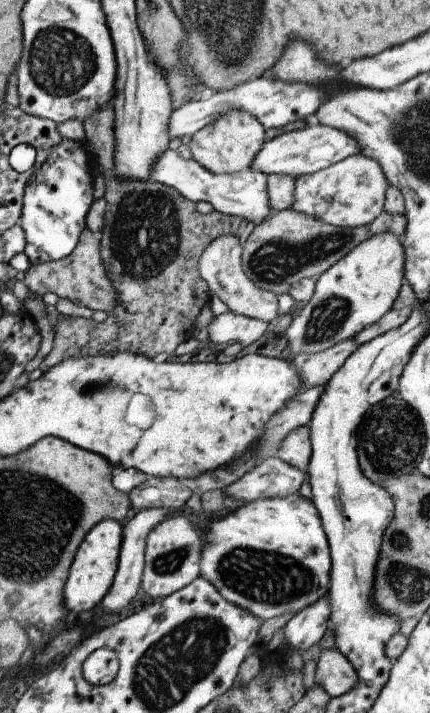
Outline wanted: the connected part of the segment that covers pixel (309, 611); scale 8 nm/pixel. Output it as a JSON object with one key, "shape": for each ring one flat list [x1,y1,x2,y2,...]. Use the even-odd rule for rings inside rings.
{"shape":[[330,594,320,596,316,602,308,604,283,626,283,643,298,652,306,652,310,646,319,644,324,633,330,628]]}

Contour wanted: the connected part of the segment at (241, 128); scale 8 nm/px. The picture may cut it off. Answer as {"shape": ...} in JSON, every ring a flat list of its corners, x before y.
{"shape":[[238,108,238,110,226,112,224,116,218,116,218,120,214,122,208,122,208,126,202,126,186,141,193,159,200,166,214,174,230,174,250,169,256,154,264,146,265,129,265,126,262,126,254,116]]}

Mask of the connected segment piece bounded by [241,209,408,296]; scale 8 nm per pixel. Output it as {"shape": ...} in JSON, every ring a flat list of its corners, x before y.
{"shape":[[290,209,276,211,262,224,255,224,254,230,244,242,242,250,242,268,246,276,262,290,270,291,276,296,286,294,302,278,317,278,352,252,353,248,366,242,376,234,396,234,402,237,408,224,405,214,393,214,382,211,370,224,350,228,328,224,320,218,312,218]]}

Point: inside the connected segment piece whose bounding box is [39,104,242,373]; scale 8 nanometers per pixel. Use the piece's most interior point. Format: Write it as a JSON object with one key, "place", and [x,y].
{"place":[152,238]}

